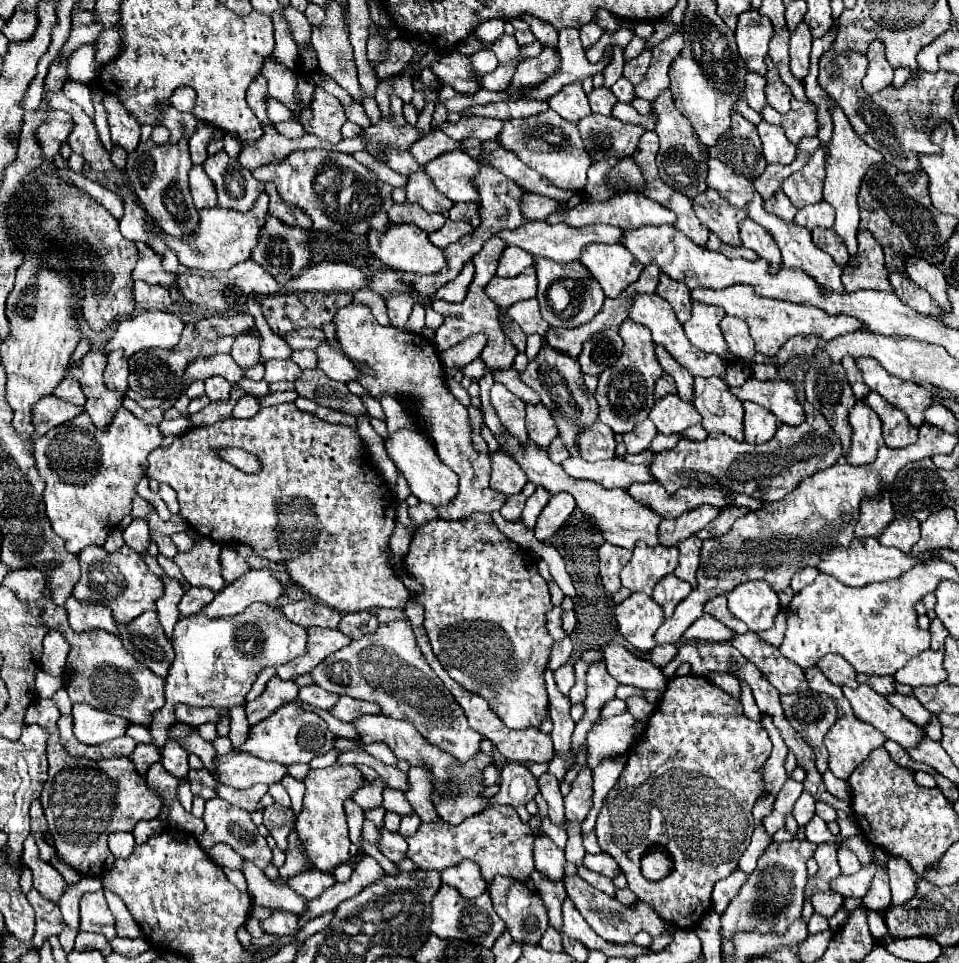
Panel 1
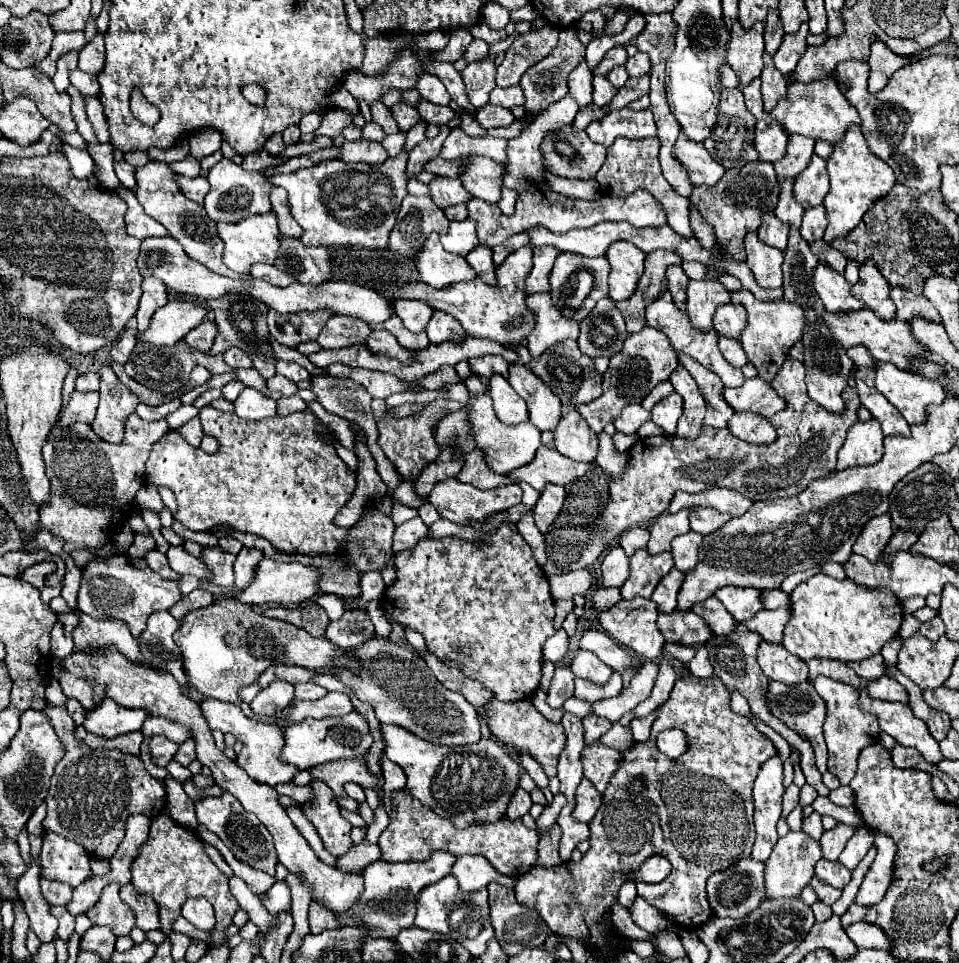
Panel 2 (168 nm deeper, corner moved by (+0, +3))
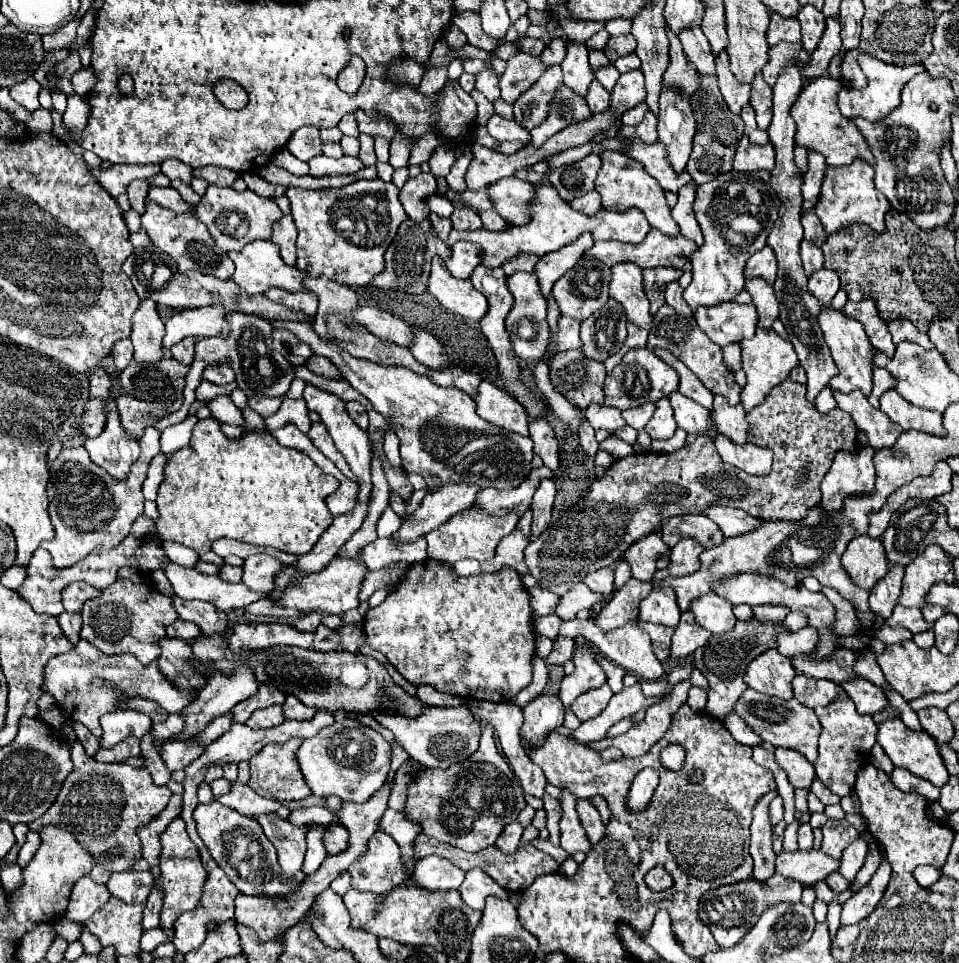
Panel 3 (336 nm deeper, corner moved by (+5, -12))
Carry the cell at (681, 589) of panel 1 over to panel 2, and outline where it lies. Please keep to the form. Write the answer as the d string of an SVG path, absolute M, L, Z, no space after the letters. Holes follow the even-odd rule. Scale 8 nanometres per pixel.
M672 568L656 586L652 600L658 604L660 612L672 612L676 610L676 596L680 592L680 586L684 584L684 574L676 568Z

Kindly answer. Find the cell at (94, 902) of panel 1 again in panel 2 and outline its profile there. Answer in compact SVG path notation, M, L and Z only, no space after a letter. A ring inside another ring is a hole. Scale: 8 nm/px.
M108 884L102 890L100 900L86 912L86 916L98 926L110 926L114 936L128 936L134 926L134 914L118 896L120 884Z

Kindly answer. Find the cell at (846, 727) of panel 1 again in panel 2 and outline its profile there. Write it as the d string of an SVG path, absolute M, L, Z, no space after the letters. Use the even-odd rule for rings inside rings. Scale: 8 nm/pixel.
M818 676L814 680L814 688L824 698L826 708L828 708L828 718L824 724L824 736L826 736L826 744L828 744L828 770L840 780L840 784L850 784L850 780L854 778L854 772L856 772L858 754L866 746L878 742L878 734L880 734L878 720L872 714L862 712L858 708L858 690L852 686L830 680L826 676Z

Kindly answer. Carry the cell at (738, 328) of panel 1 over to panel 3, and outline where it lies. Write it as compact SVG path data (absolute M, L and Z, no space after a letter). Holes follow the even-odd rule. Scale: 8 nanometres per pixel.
M727 301L717 307L697 307L695 321L713 343L725 347L755 335L757 311L753 303L739 305L735 301Z

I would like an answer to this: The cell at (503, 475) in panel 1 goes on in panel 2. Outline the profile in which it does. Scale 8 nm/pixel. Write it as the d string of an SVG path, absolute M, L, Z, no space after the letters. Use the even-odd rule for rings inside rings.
M472 450L464 456L464 466L462 472L458 474L458 480L474 484L476 488L488 490L488 488L498 488L504 484L514 484L516 480L510 480L510 476L496 474L484 460L482 450Z

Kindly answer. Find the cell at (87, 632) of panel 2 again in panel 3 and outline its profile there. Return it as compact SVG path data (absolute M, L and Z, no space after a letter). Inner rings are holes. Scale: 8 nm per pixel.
M79 641L69 653L55 655L43 669L43 693L51 693L57 707L69 721L83 723L95 737L101 737L99 717L117 711L121 697L145 697L157 701L165 711L179 713L193 701L191 693L183 693L173 683L167 683L159 671L159 663L143 667L133 655L105 655L97 651L89 641Z

